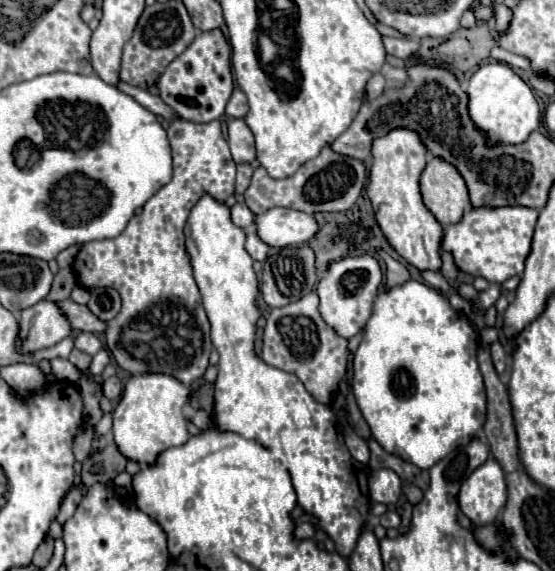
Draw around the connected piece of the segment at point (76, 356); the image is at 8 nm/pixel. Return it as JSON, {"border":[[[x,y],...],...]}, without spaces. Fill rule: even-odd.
{"border":[[[73,349],[71,355],[69,355],[69,361],[71,361],[75,367],[79,367],[79,369],[85,371],[85,369],[89,367],[89,363],[91,363],[91,357],[89,357],[87,353],[79,351],[79,349]]]}

